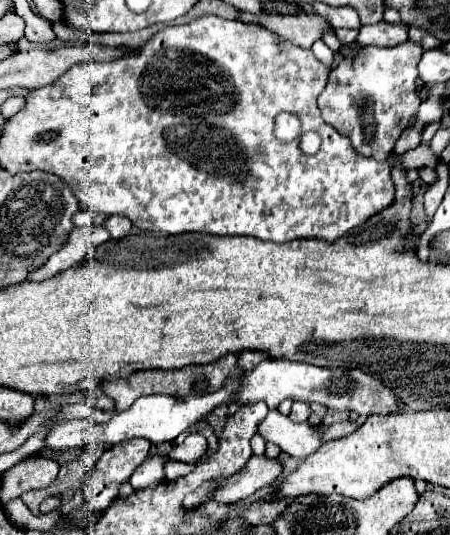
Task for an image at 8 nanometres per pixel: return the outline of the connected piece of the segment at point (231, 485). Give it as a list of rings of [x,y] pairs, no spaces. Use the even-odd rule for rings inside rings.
[[[265,453],[253,455],[239,473],[223,481],[205,483],[199,491],[187,495],[183,505],[187,509],[195,509],[199,507],[199,503],[203,503],[205,497],[215,499],[219,503],[235,503],[239,499],[243,501],[251,497],[257,489],[273,483],[281,475],[281,471],[283,471],[283,465],[279,459],[271,459]]]

